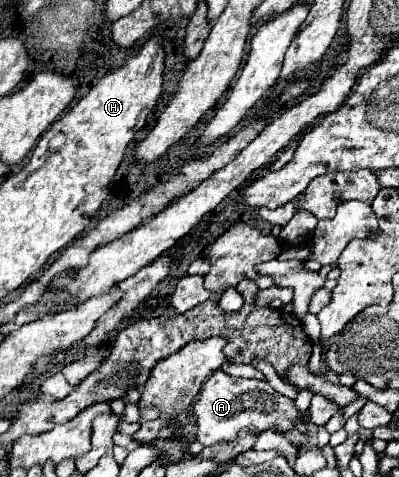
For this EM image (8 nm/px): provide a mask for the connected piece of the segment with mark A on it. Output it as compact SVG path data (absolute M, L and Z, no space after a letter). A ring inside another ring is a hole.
M218 369L202 385L200 397L194 403L194 417L196 439L202 445L214 445L222 441L234 441L238 431L244 427L254 427L258 431L276 427L282 433L288 433L298 421L298 411L292 399L276 393L266 381L236 379Z

